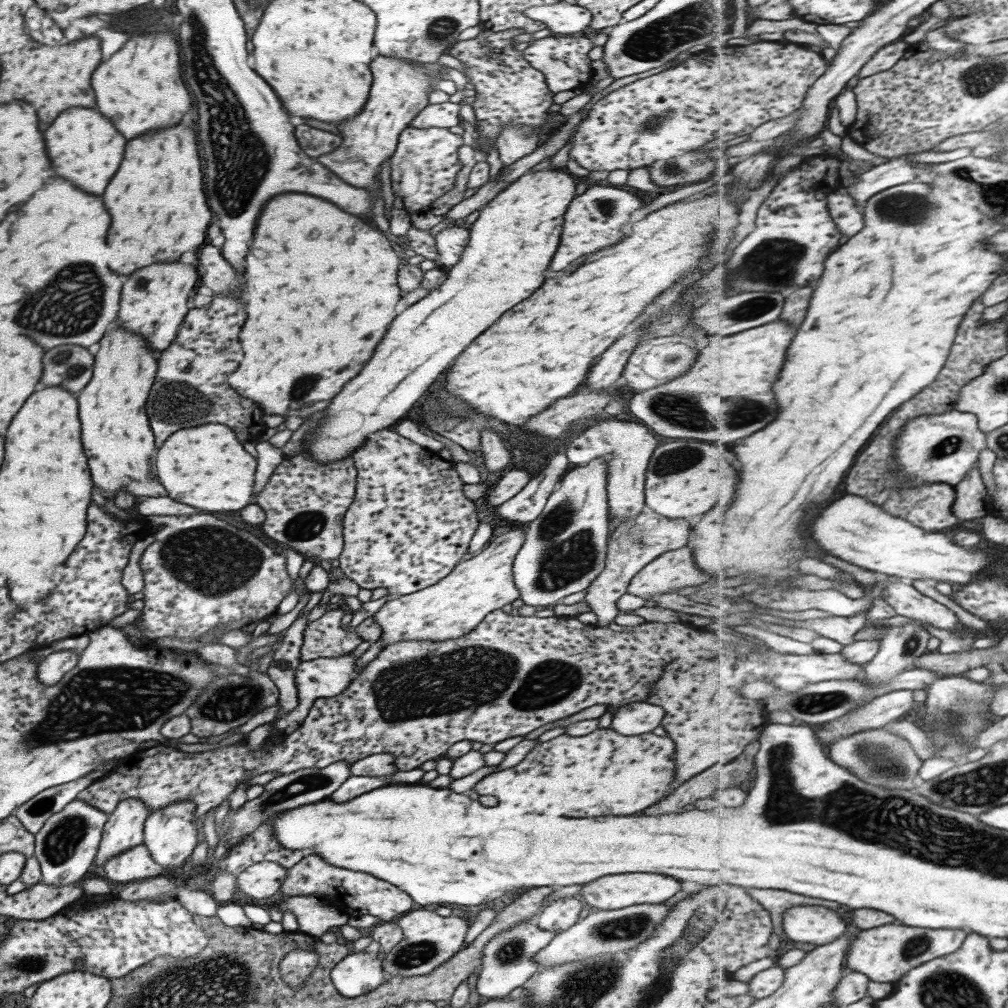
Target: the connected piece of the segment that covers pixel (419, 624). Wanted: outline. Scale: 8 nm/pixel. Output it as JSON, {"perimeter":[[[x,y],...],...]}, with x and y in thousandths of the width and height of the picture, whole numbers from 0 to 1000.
{"perimeter":[[[519,520],[510,521],[507,526],[497,529],[489,536],[485,537],[474,549],[466,555],[455,557],[443,571],[434,575],[432,579],[424,581],[406,590],[388,592],[369,610],[370,617],[378,623],[378,630],[374,637],[378,635],[378,643],[400,635],[426,635],[426,637],[436,637],[436,635],[447,635],[455,633],[463,627],[467,627],[475,616],[485,607],[491,604],[504,604],[505,599],[515,593],[513,585],[510,583],[507,563],[511,550],[515,543],[519,541],[521,532]]]}

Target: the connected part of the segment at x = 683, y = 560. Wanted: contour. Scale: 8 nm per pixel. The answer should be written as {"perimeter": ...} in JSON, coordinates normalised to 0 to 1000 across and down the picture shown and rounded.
{"perimeter":[[[679,541],[645,556],[626,572],[621,588],[644,596],[657,589],[672,587],[680,581],[698,582],[705,571],[697,569],[686,552],[686,544]]]}

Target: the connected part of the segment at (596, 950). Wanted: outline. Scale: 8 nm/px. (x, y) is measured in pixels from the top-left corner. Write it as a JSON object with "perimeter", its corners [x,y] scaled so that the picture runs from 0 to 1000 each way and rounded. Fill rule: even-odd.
{"perimeter":[[[659,896],[629,897],[614,903],[586,902],[580,911],[572,913],[566,921],[549,929],[545,937],[529,946],[529,951],[533,953],[533,957],[545,959],[545,957],[577,953],[590,947],[605,947],[610,943],[626,941],[638,936],[650,925],[652,917],[664,907],[664,903],[666,898]]]}

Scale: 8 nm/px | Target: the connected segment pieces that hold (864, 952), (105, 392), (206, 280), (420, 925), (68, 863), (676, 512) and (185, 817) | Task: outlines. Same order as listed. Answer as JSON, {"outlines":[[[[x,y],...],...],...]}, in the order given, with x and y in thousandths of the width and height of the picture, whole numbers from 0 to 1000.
{"outlines":[[[[886,916],[862,923],[855,922],[840,943],[840,964],[854,964],[868,974],[889,975],[904,961],[932,948],[950,943],[962,927],[960,923],[942,923],[941,921],[924,923],[924,921],[904,921],[904,919]]],[[[112,325],[104,329],[104,333],[101,333],[97,341],[98,346],[93,351],[91,373],[76,393],[76,413],[80,419],[80,442],[86,454],[90,476],[100,486],[113,489],[124,486],[133,492],[134,496],[142,492],[148,492],[148,494],[164,492],[164,486],[156,478],[148,460],[148,454],[154,446],[154,438],[146,421],[147,415],[144,413],[143,405],[156,368],[157,351],[148,347],[148,343],[138,331],[126,329],[124,325]]],[[[209,242],[201,244],[195,250],[195,264],[193,270],[201,284],[205,284],[211,293],[219,290],[227,290],[237,284],[237,278],[231,278],[231,268],[225,264],[225,260],[219,256],[217,246]]],[[[410,901],[392,914],[399,924],[399,931],[383,945],[378,946],[378,962],[386,969],[418,968],[445,952],[459,939],[459,933],[464,923],[465,914],[456,906],[447,909],[436,909],[423,901]]],[[[73,793],[63,804],[47,812],[43,820],[34,828],[34,851],[40,860],[40,875],[47,879],[79,877],[91,864],[101,821],[107,810],[84,796]]],[[[680,436],[652,441],[639,474],[639,498],[643,506],[662,514],[695,512],[707,502],[725,502],[731,486],[731,466],[721,458],[721,442],[705,442]]],[[[186,796],[173,797],[164,803],[148,807],[143,814],[141,836],[144,837],[149,851],[162,862],[174,862],[188,851],[189,845],[197,834],[197,815],[190,812],[192,801]]]]}

